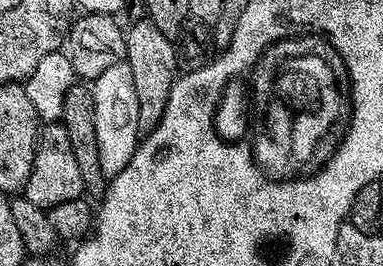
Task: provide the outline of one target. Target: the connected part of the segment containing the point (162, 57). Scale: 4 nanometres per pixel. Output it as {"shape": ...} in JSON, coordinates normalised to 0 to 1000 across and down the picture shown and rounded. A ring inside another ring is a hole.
{"shape":[[[366,68],[339,109],[329,109],[332,207],[326,237],[347,263],[347,327],[358,338],[358,459],[366,500],[394,496],[420,459],[420,429],[431,429],[431,398],[441,383],[441,353],[452,338],[470,267],[467,218],[457,207],[460,154],[449,139],[420,128],[394,79]]]}

